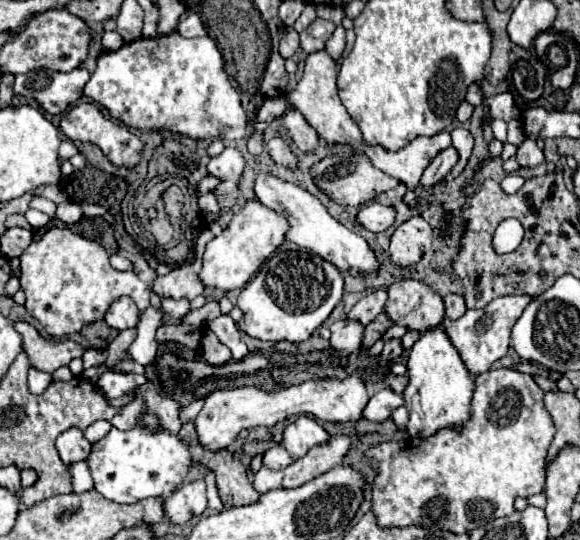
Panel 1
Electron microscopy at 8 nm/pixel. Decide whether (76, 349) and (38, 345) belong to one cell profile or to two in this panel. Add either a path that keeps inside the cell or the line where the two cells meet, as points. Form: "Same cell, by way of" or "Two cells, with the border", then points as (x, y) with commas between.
Same cell, by way of (74, 346)

